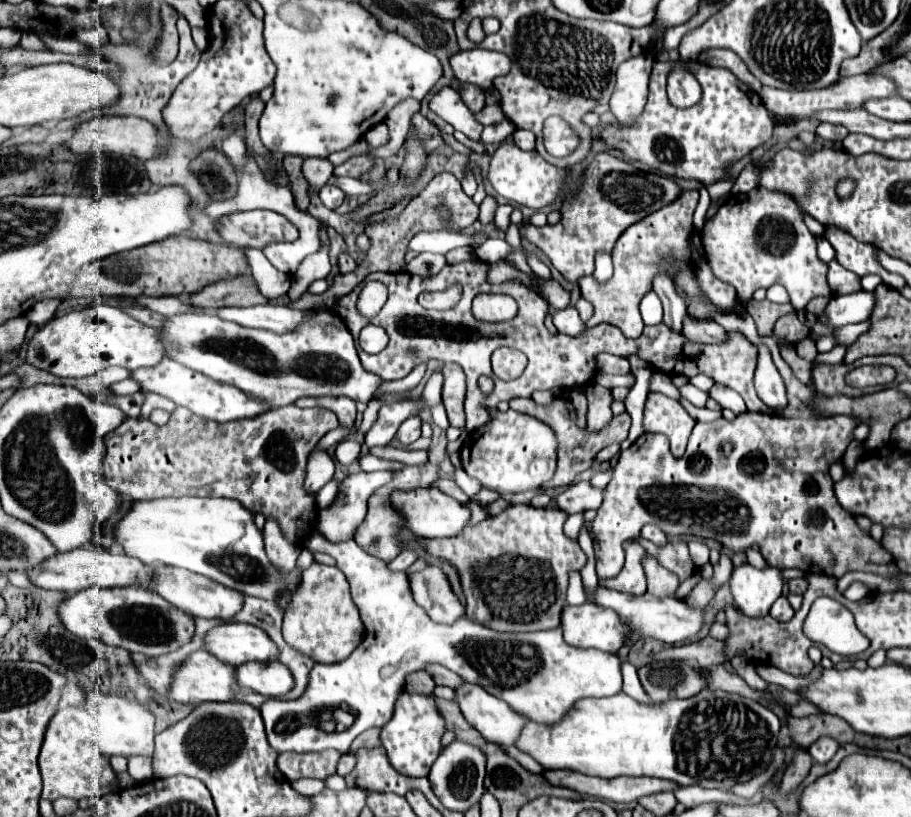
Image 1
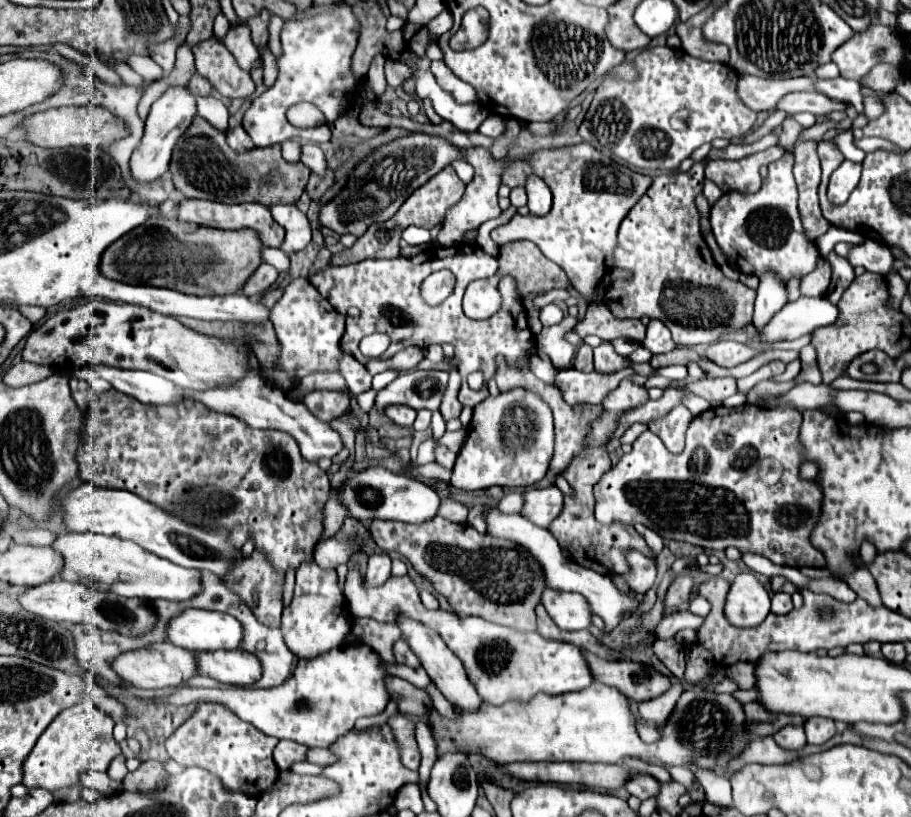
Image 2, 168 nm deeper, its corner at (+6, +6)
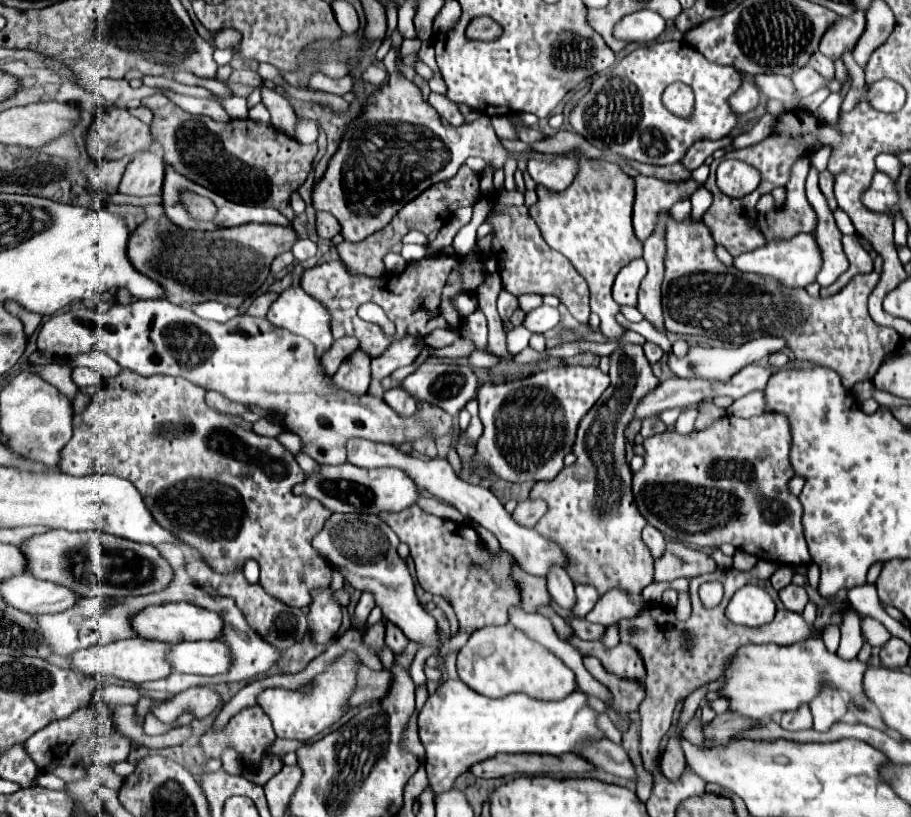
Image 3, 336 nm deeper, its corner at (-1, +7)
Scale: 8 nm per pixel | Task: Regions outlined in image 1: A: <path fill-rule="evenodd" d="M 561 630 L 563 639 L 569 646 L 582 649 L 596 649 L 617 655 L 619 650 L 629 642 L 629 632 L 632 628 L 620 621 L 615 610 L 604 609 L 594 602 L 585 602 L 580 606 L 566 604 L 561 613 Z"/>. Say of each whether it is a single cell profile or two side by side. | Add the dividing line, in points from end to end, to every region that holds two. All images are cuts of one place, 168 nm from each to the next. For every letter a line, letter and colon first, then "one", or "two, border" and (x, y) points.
A: one

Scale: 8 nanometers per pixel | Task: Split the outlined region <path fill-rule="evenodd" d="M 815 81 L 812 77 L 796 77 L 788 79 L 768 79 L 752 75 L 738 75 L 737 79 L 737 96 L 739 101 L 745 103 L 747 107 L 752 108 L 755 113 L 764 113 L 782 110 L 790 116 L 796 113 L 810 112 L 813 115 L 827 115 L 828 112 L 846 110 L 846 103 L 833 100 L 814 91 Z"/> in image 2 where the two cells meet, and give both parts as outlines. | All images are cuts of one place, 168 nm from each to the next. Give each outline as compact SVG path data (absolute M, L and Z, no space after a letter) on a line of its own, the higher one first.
M738 75L737 96L739 101L762 114L776 110L782 96L791 92L813 92L815 81L812 77L768 79L752 75Z
M817 91L791 92L781 97L776 110L782 110L790 116L796 113L810 112L813 115L827 115L828 112L846 110L846 103L833 100Z

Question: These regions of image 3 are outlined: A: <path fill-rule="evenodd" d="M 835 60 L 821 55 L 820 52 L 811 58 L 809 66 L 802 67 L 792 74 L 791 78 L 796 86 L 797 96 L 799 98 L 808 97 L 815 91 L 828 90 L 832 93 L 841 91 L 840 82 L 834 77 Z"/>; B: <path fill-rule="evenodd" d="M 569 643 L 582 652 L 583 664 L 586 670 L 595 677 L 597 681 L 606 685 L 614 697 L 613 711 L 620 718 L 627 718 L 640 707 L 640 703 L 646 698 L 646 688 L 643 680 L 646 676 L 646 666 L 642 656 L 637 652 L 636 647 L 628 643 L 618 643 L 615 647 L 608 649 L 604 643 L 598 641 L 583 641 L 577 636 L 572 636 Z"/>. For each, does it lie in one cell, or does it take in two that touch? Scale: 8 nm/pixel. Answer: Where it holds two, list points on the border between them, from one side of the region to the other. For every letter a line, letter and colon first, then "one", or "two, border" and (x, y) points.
A: two, border (809, 66), (824, 77), (833, 78)
B: two, border (583, 656), (595, 656), (608, 670), (615, 674), (642, 680)

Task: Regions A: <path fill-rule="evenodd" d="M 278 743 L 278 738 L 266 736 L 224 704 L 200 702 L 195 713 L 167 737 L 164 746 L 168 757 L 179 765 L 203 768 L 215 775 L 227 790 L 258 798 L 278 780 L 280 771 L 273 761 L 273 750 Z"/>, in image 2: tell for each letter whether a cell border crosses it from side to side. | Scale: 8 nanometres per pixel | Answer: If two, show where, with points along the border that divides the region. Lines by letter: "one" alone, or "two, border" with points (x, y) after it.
A: one

